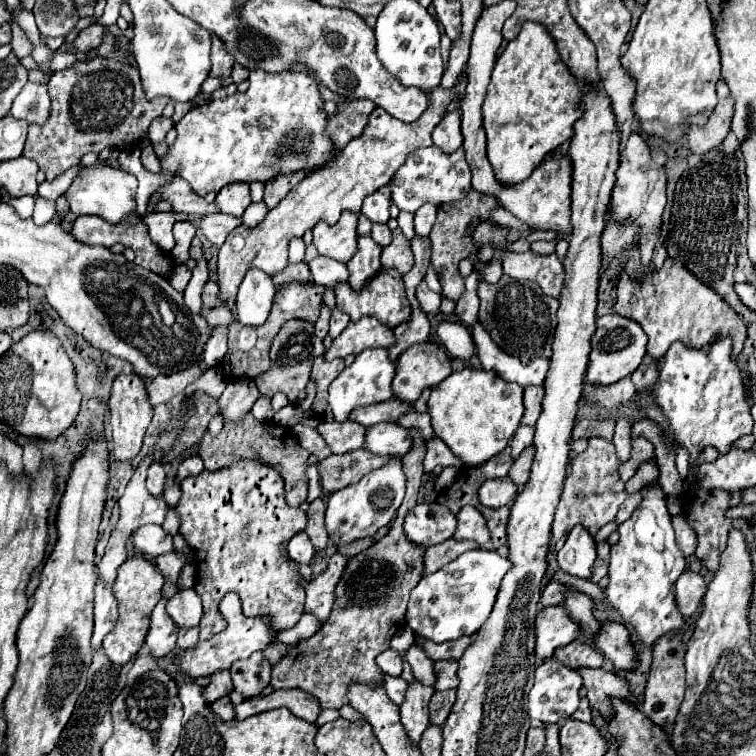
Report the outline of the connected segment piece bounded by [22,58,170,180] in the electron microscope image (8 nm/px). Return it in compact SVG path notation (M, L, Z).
M104 58L76 62L68 70L54 72L48 82L48 94L52 100L52 116L48 124L44 124L42 128L28 126L28 140L22 152L26 158L32 158L38 164L38 168L46 174L46 180L54 180L58 174L62 174L70 166L80 164L80 158L86 152L100 152L108 146L114 146L114 148L136 146L140 140L140 134L148 130L150 122L156 116L160 116L164 106L170 102L166 96L160 96L154 100L146 98L136 66L120 64L116 60L104 60Z

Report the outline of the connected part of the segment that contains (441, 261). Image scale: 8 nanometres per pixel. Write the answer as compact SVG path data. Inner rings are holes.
M472 190L468 194L468 200L460 202L460 204L444 204L438 208L438 216L436 216L436 224L430 232L430 240L432 240L432 268L436 270L440 284L444 288L444 296L450 298L452 302L456 302L460 298L460 294L464 292L464 278L458 272L458 262L464 260L470 252L476 250L476 246L472 244L472 238L466 236L468 224L472 222L474 216L478 216L480 220L490 220L490 210L496 208L498 202L494 200L494 196L486 196L480 194L476 190Z

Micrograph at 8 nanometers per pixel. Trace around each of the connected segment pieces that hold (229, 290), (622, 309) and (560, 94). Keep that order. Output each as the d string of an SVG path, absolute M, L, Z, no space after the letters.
M460 80L450 90L442 90L440 86L434 88L430 94L428 112L424 112L424 116L420 116L420 120L412 124L400 122L394 116L388 116L388 112L384 112L382 108L376 108L368 120L368 126L364 128L364 134L360 138L352 138L332 166L316 170L308 178L304 178L296 188L292 188L292 192L288 192L288 196L276 208L268 210L266 218L258 226L238 226L228 234L226 242L218 252L218 300L222 304L226 304L228 300L234 302L238 286L250 268L258 268L268 276L280 274L288 264L288 242L292 238L302 238L306 230L314 228L314 224L336 224L344 210L360 212L362 200L374 194L380 186L388 184L410 152L432 146L430 134L434 126L442 120L450 100L456 96L462 98L462 94L464 80Z
M666 258L664 266L654 272L650 284L634 282L626 272L622 272L614 310L616 314L632 318L642 326L642 330L648 336L646 354L654 362L660 362L668 352L670 344L676 340L690 348L704 348L716 342L720 336L730 336L732 358L736 358L742 352L742 344L746 340L744 322L736 316L736 312L724 300L720 300L716 292L712 292L706 284L698 282L690 272L686 272L686 268L678 260L672 258Z
M524 22L520 34L508 42L506 50L498 56L492 80L488 84L488 92L484 98L482 114L484 114L484 132L486 132L486 154L494 168L494 174L502 184L518 184L524 182L526 176L534 170L534 166L540 164L540 160L572 136L572 124L582 116L582 110L578 108L580 102L580 88L576 86L576 80L572 78L568 66L560 60L552 38L548 32L544 32L542 24Z

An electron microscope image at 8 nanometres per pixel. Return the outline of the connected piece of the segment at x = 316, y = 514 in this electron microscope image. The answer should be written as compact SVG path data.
M316 498L314 502L310 502L310 508L308 508L308 526L306 526L306 534L310 536L312 544L316 546L316 550L324 550L326 548L326 540L328 540L328 534L326 534L326 528L324 528L324 502L320 498Z

